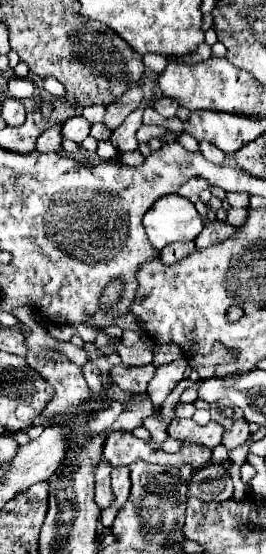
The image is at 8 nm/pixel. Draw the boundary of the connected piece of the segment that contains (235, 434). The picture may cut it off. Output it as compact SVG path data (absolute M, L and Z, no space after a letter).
M240 418L240 420L236 420L236 422L232 424L232 428L228 428L228 430L224 432L224 442L222 442L222 444L224 444L228 450L238 448L240 444L244 444L244 442L248 440L248 434L250 434L248 422L246 422L244 418Z

